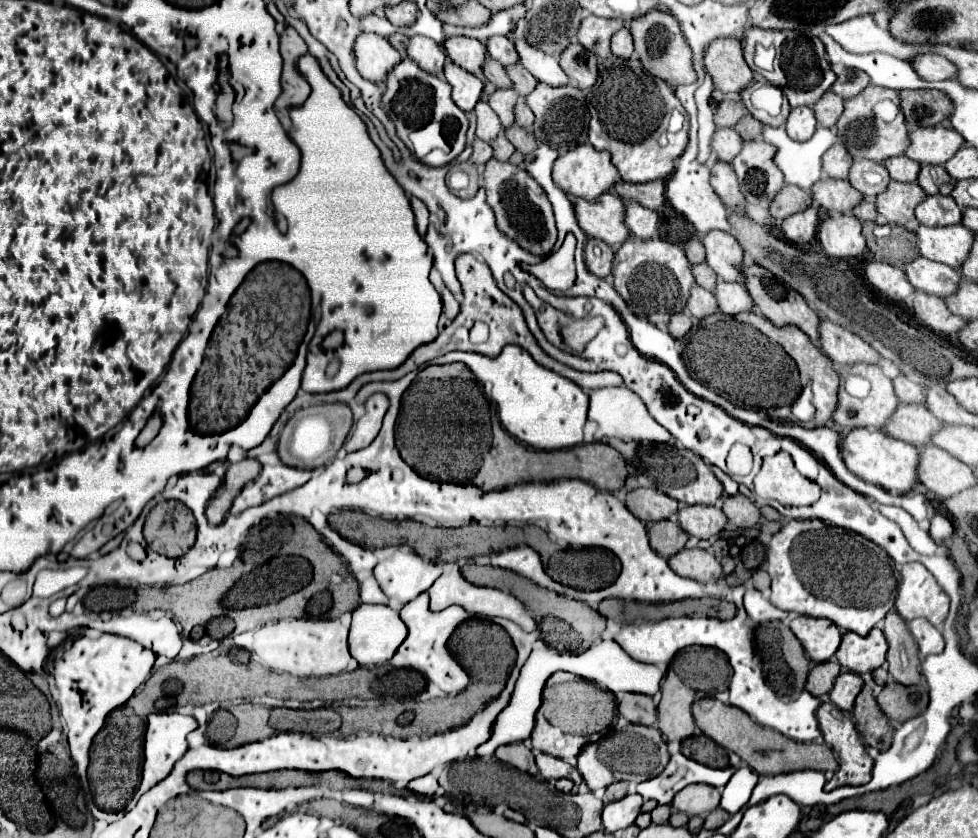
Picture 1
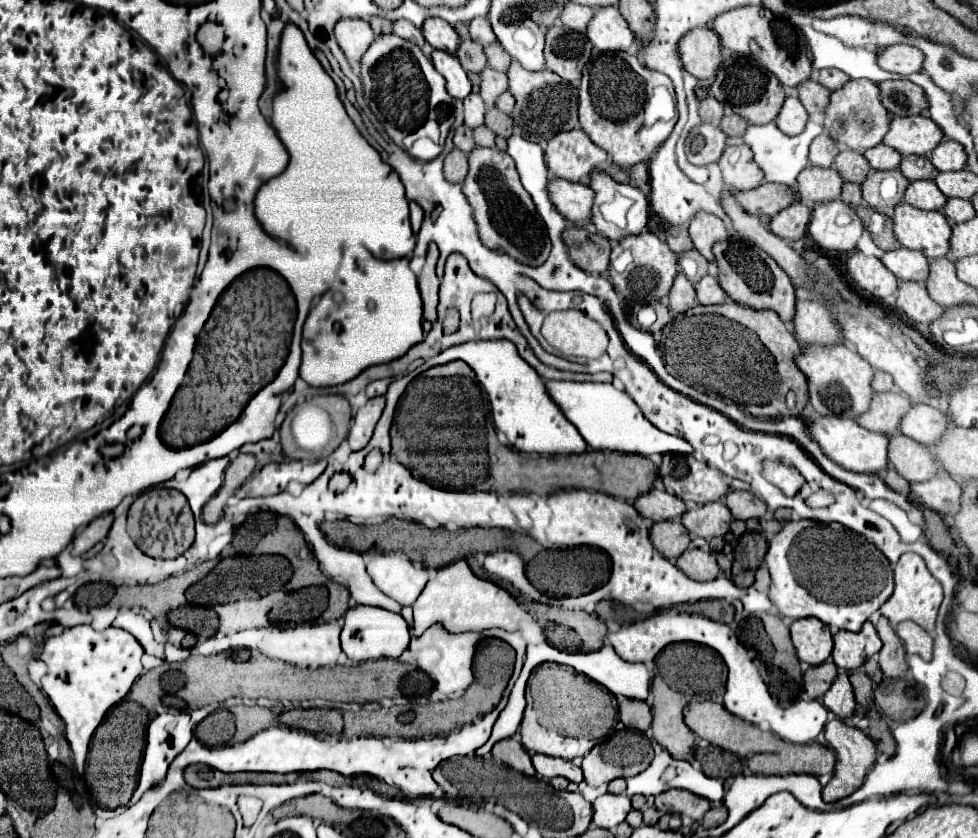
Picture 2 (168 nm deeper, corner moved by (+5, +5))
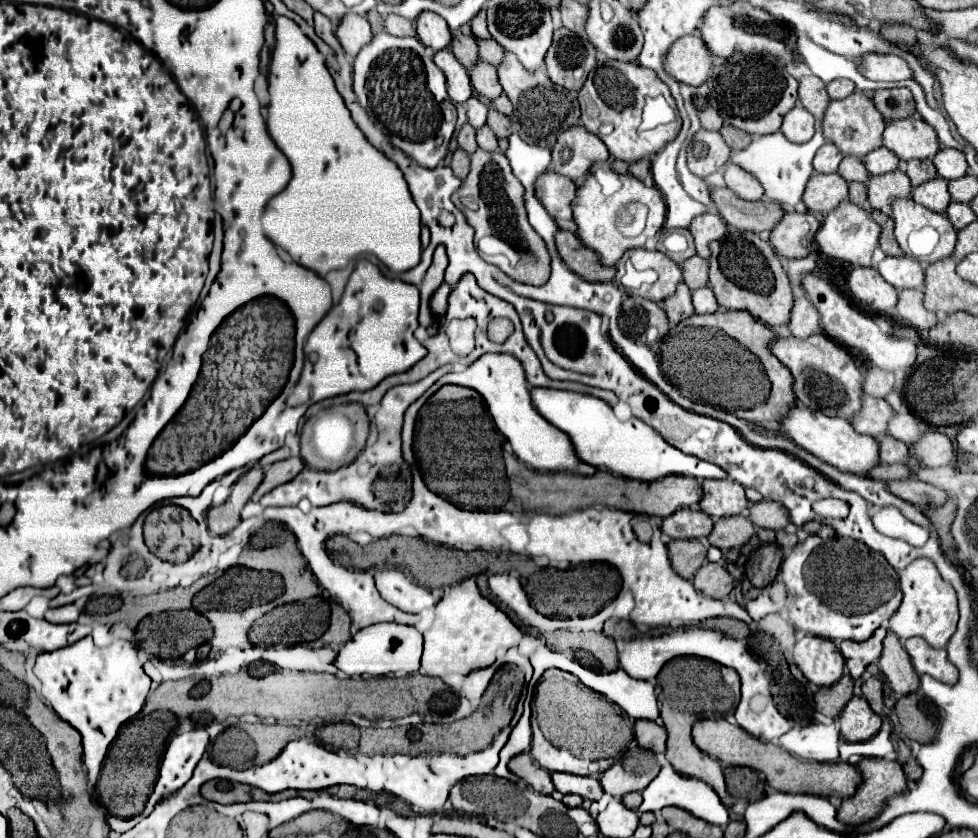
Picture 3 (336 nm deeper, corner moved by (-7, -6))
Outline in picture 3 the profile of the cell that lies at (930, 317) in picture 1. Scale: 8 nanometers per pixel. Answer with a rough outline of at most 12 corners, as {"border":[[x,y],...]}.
{"border":[[922,290],[898,292],[898,316],[916,330],[938,318],[924,308]]}

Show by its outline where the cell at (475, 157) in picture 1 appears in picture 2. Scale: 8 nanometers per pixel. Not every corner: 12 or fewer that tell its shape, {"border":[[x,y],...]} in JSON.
{"border":[[460,125],[454,133],[454,145],[470,153],[476,147],[472,129]]}

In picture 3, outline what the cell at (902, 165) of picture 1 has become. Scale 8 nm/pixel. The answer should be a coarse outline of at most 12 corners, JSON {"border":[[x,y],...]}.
{"border":[[888,148],[862,156],[866,170],[876,176],[898,168],[898,158]]}

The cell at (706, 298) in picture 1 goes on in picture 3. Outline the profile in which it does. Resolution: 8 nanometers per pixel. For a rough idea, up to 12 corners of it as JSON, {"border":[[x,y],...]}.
{"border":[[678,284],[674,296],[664,300],[670,328],[694,314],[690,288]]}

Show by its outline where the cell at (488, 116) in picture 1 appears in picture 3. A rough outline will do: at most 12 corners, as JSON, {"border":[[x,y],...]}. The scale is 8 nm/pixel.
{"border":[[470,98],[468,122],[474,128],[486,124],[488,106],[478,98]]}

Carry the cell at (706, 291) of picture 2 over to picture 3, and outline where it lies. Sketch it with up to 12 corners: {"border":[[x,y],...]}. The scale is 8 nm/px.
{"border":[[708,286],[692,292],[696,314],[720,308]]}

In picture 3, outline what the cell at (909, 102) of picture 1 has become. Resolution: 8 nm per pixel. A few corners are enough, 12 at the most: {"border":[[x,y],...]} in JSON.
{"border":[[908,88],[876,90],[872,102],[886,122],[914,116]]}

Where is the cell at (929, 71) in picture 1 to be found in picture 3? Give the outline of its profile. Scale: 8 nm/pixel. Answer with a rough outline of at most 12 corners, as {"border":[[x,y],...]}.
{"border":[[898,56],[860,58],[860,74],[868,80],[896,82],[912,78]]}

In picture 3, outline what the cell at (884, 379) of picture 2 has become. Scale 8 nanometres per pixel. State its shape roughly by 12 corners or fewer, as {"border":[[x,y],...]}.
{"border":[[870,366],[864,372],[864,394],[884,398],[894,374]]}

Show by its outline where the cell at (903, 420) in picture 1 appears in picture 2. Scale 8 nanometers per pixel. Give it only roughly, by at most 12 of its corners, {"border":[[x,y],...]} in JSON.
{"border":[[896,391],[874,393],[858,423],[876,433],[900,431],[912,401]]}

